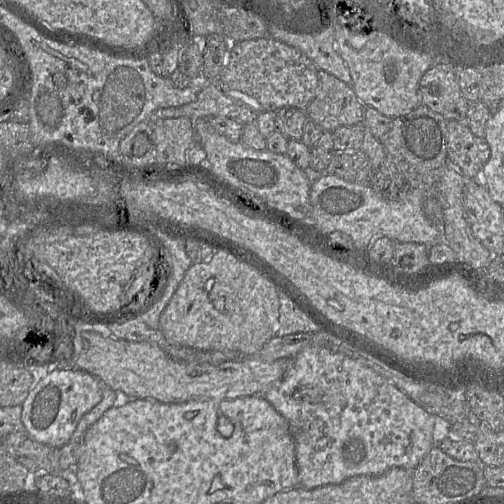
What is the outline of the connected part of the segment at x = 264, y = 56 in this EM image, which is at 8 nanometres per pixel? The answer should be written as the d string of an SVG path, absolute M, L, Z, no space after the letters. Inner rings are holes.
M270 36L230 43L227 64L218 76L218 84L228 91L239 91L257 100L263 111L283 107L305 110L317 94L318 67L300 50Z

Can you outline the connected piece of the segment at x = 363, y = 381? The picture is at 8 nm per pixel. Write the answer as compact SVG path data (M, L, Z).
M305 347L288 361L288 370L283 378L264 393L264 398L289 423L295 442L296 465L299 473L299 486L314 489L327 484L339 484L354 476L376 476L392 467L415 469L424 456L434 446L433 429L435 415L416 404L403 391L382 377L366 363L355 360L343 353L332 352L324 347Z

